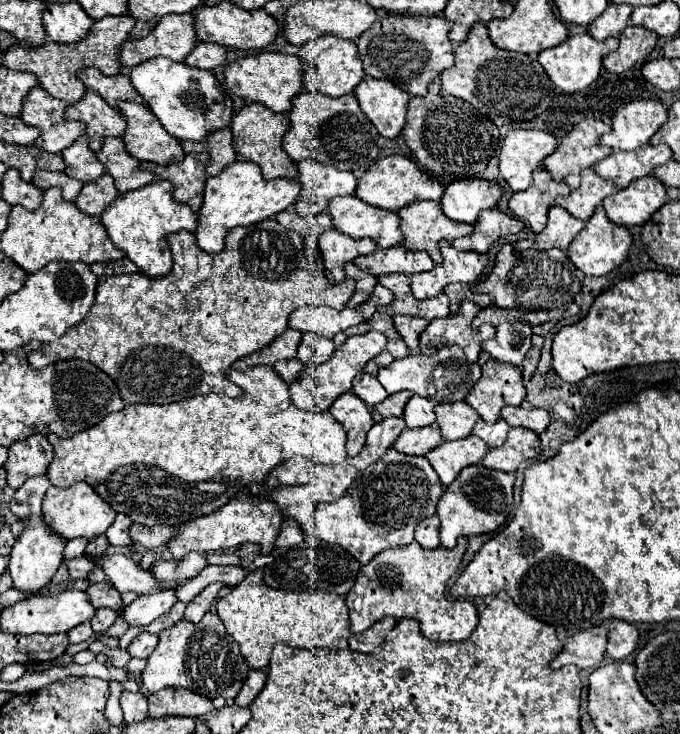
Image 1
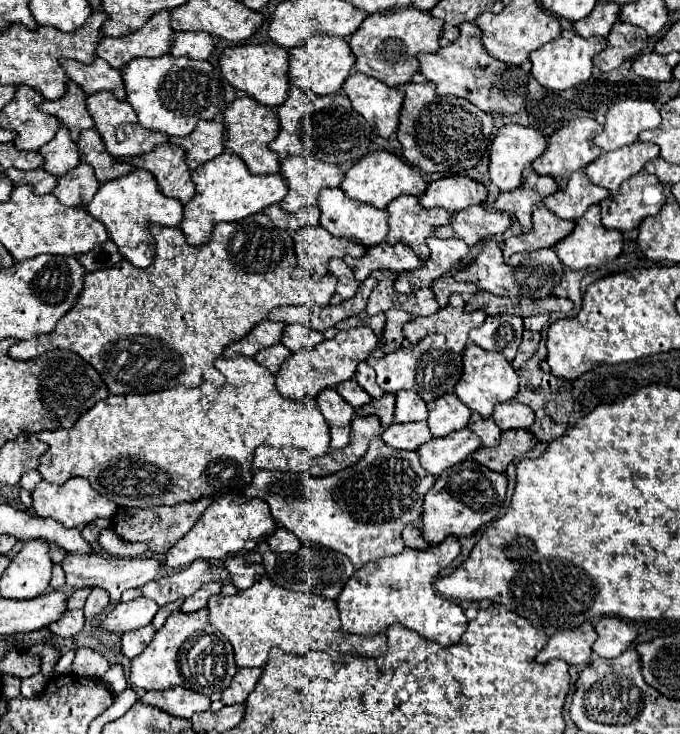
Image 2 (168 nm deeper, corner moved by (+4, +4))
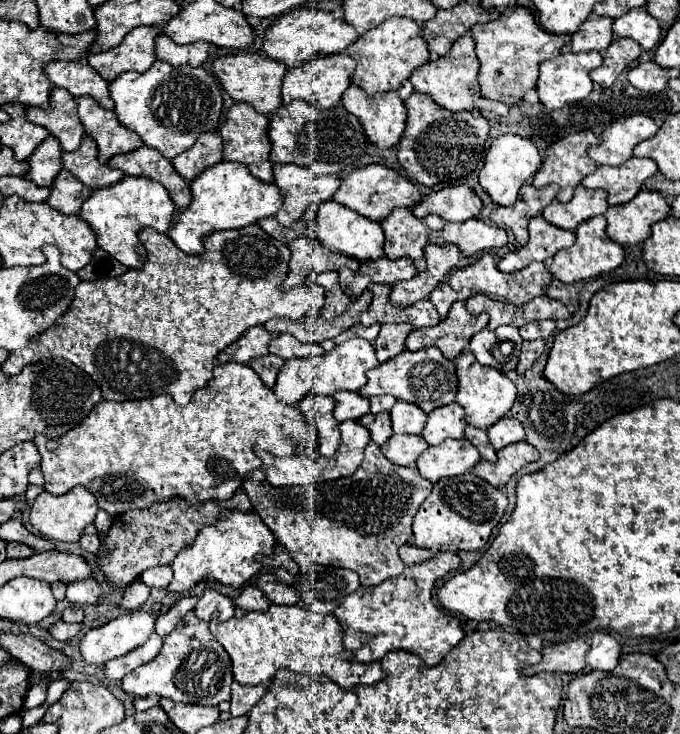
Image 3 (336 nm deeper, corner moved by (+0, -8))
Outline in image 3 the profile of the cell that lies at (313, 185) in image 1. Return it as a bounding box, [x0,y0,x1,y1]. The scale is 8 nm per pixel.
[273,164,341,226]

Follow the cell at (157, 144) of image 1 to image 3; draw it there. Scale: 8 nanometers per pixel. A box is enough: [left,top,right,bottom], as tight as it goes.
[77,96,143,164]

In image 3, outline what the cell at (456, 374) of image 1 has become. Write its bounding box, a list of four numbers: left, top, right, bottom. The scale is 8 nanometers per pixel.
[361,348,457,412]

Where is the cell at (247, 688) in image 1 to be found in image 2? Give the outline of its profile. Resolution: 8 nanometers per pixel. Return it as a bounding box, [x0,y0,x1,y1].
[223,668,263,704]

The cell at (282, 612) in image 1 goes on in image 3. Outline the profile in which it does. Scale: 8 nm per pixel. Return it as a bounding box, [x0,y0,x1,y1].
[211,604,383,688]

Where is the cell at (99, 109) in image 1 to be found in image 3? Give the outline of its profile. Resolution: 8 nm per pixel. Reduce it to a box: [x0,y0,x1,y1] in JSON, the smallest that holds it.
[27,88,85,152]

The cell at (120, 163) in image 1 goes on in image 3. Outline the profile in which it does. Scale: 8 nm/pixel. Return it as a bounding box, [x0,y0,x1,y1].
[63,136,125,190]

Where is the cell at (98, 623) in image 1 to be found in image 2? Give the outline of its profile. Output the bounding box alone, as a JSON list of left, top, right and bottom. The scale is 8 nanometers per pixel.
[85,588,109,620]

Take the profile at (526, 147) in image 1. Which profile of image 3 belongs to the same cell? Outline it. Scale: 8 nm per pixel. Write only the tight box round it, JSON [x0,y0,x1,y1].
[479,134,541,206]

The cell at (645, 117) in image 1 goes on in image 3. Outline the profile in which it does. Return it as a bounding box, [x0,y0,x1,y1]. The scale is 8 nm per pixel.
[587,114,659,166]

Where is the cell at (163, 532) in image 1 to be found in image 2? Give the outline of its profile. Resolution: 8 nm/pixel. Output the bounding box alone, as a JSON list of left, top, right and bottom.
[111,496,213,554]

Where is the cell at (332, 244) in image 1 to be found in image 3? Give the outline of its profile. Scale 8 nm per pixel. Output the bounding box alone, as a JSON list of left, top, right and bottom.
[283,236,361,288]

